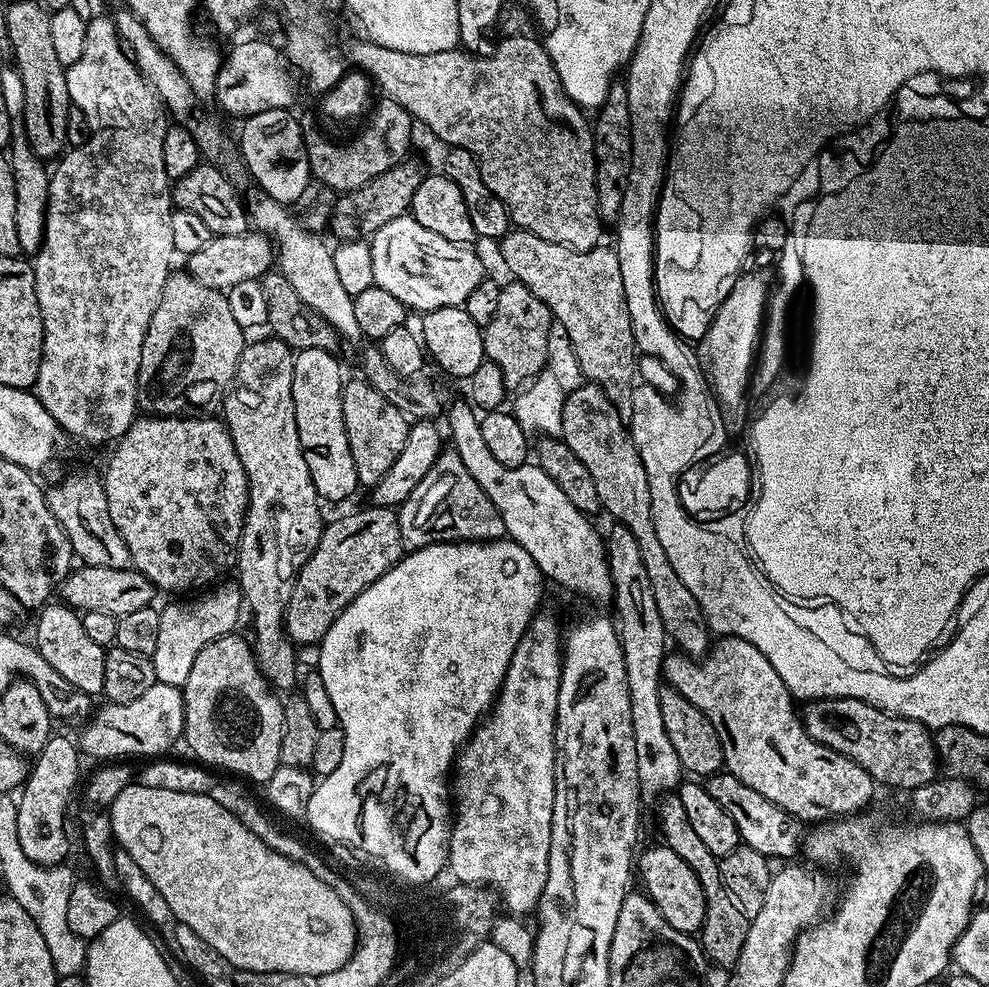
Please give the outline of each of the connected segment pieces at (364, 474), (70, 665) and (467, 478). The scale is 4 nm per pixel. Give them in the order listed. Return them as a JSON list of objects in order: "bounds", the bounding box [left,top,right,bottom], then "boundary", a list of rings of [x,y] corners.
[{"bounds":[342,378,410,486],"boundary":[[[363,378],[349,379],[342,390],[342,418],[346,422],[346,438],[350,442],[350,454],[354,458],[354,470],[358,474],[360,484],[371,486],[379,482],[382,474],[394,466],[398,454],[402,454],[402,446],[408,441],[410,427],[409,417],[398,410],[374,386],[370,386]]]},{"bounds":[34,602,105,697],"boundary":[[[49,602],[39,609],[38,615],[34,643],[42,658],[46,658],[46,662],[66,678],[66,682],[74,682],[74,686],[87,696],[99,697],[104,690],[105,649],[88,637],[80,621],[81,613],[63,602]]]},{"bounds":[399,447,505,550],"boundary":[[[445,447],[434,466],[426,470],[422,482],[399,505],[400,537],[405,549],[415,550],[431,544],[454,544],[461,540],[498,540],[505,535],[502,514],[488,495],[474,482],[455,448]]]}]

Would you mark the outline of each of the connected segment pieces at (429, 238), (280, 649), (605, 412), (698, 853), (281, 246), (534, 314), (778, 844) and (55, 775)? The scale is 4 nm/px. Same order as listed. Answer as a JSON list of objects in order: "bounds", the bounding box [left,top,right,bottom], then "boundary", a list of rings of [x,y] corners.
[{"bounds":[369,214,486,314],"boundary":[[[411,214],[394,218],[394,222],[386,222],[382,230],[372,233],[369,248],[373,266],[373,285],[392,294],[408,310],[417,308],[417,313],[420,314],[432,312],[435,308],[454,308],[463,305],[464,300],[470,296],[470,290],[474,290],[474,286],[478,286],[486,278],[484,264],[475,252],[475,247],[455,244],[450,242],[450,238],[442,238],[442,234],[434,234],[434,230],[426,230],[426,226],[422,226],[422,222],[415,220]]]},{"bounds":[222,338,326,690],"boundary":[[[267,338],[268,340],[256,340],[245,343],[244,353],[240,356],[240,361],[236,367],[236,379],[232,381],[230,387],[227,389],[224,400],[224,416],[222,415],[223,423],[226,425],[230,438],[234,442],[234,450],[238,454],[238,458],[242,462],[242,466],[246,470],[246,478],[248,479],[248,514],[244,517],[244,529],[240,535],[240,547],[234,565],[235,571],[240,571],[240,578],[238,578],[238,585],[240,591],[243,593],[243,603],[246,605],[247,611],[253,612],[252,616],[252,636],[250,635],[250,643],[253,652],[256,653],[256,661],[262,670],[262,674],[268,679],[269,684],[277,690],[283,688],[297,687],[298,672],[296,676],[296,652],[298,652],[297,645],[289,640],[286,630],[284,629],[284,611],[290,602],[290,594],[294,594],[294,581],[296,581],[297,574],[302,570],[302,566],[310,558],[310,554],[314,554],[314,550],[318,546],[318,542],[324,533],[324,525],[326,517],[320,513],[322,501],[316,495],[316,487],[310,478],[310,470],[306,466],[306,458],[302,454],[302,446],[298,438],[298,422],[294,418],[294,398],[292,397],[292,383],[294,382],[294,362],[292,361],[294,349],[286,342],[275,338]]]},{"bounds":[562,382,710,658],"boundary":[[[591,382],[581,383],[580,387],[573,392],[567,393],[562,406],[562,439],[574,454],[582,461],[582,466],[590,470],[590,478],[594,478],[594,486],[598,490],[601,509],[609,512],[615,523],[626,526],[630,534],[638,541],[638,550],[642,550],[642,562],[646,566],[646,574],[650,577],[650,586],[654,593],[654,603],[658,606],[658,615],[662,618],[664,635],[669,641],[676,643],[675,647],[684,655],[693,658],[700,658],[707,653],[710,647],[710,629],[702,610],[698,606],[698,598],[690,594],[690,589],[682,586],[682,578],[670,563],[670,557],[666,555],[666,549],[662,547],[662,541],[658,539],[658,530],[654,530],[654,510],[650,498],[650,482],[646,478],[646,470],[642,466],[642,458],[636,449],[636,443],[632,440],[632,433],[629,425],[620,417],[618,410],[614,410],[614,402],[606,398],[606,394]]]},{"bounds":[655,794,750,966],"boundary":[[[666,794],[655,805],[656,820],[660,823],[660,836],[663,847],[674,850],[690,870],[698,876],[698,882],[702,886],[702,894],[706,898],[706,914],[704,925],[700,928],[698,939],[700,947],[704,949],[705,957],[716,964],[731,966],[738,962],[738,954],[742,954],[742,942],[746,942],[746,930],[750,917],[743,912],[742,906],[731,894],[731,890],[723,882],[720,873],[720,861],[703,844],[702,838],[690,826],[690,818],[686,815],[686,808],[682,806],[679,795]]]},{"bounds":[246,190,362,344],"boundary":[[[253,190],[246,196],[246,211],[251,227],[255,231],[264,233],[274,245],[275,255],[278,257],[278,271],[281,276],[294,286],[294,294],[334,326],[337,337],[341,341],[349,340],[356,344],[362,340],[358,326],[357,315],[354,314],[354,300],[350,293],[342,286],[341,279],[337,275],[337,267],[334,266],[332,257],[333,249],[320,241],[321,237],[309,232],[294,217],[291,216],[289,205],[280,204],[270,194],[259,190]]]},{"bounds":[483,283,553,390],"boundary":[[[505,283],[498,294],[494,318],[483,325],[484,355],[486,360],[501,370],[508,390],[519,390],[545,371],[548,362],[548,339],[553,324],[552,311],[525,284]]]},{"bounds":[706,770,806,862],"boundary":[[[727,770],[707,777],[706,787],[710,798],[714,798],[714,802],[718,802],[718,806],[722,806],[726,814],[730,814],[730,818],[734,818],[740,831],[740,839],[745,845],[772,862],[788,862],[801,855],[806,828],[798,817],[790,814],[790,810],[782,810],[782,806],[770,802],[770,798],[762,798],[758,790],[750,790],[746,782],[742,782],[733,772]]]},{"bounds":[16,734,81,866],"boundary":[[[53,734],[42,746],[40,753],[31,761],[28,779],[18,792],[16,821],[18,822],[18,842],[26,858],[37,866],[55,866],[65,863],[68,856],[70,836],[63,825],[66,806],[74,800],[72,791],[81,783],[81,753],[75,739]]]}]

